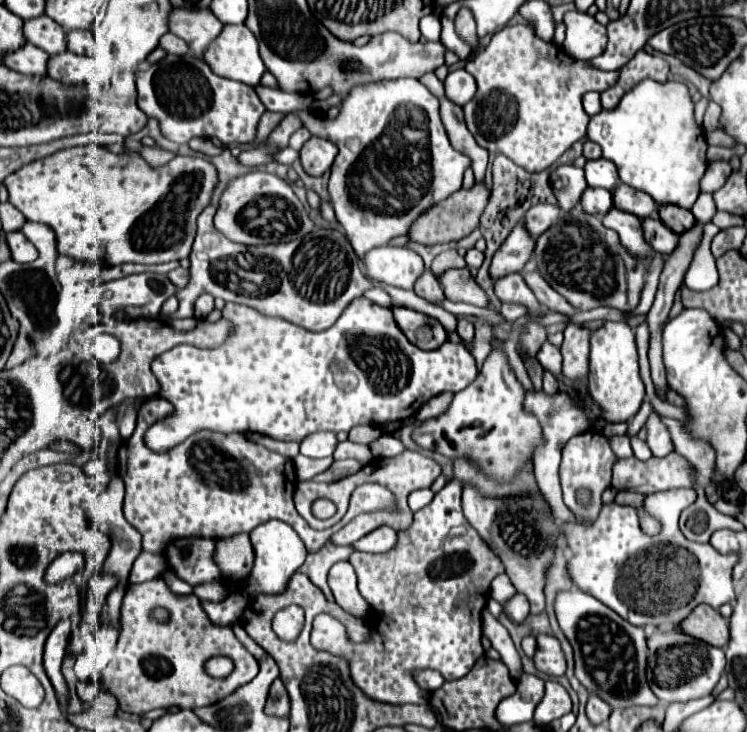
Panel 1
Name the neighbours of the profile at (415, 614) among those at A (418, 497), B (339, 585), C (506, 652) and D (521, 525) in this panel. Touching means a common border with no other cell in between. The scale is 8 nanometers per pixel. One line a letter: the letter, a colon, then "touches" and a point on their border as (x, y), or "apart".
A: touches (426, 504)
B: touches (358, 588)
C: touches (481, 621)
D: touches (479, 533)

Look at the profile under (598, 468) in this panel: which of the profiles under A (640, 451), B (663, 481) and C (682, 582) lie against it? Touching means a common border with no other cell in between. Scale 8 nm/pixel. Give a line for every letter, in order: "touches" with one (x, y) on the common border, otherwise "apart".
A: apart
B: touches (611, 471)
C: touches (597, 515)

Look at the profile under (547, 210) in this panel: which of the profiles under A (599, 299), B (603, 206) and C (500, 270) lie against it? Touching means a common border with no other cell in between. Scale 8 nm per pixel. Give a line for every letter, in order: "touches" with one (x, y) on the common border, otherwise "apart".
A: touches (549, 227)
B: apart
C: touches (526, 228)

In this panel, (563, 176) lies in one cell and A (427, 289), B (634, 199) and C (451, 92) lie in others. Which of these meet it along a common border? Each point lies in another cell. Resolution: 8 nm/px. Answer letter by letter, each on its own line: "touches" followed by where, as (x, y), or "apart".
A: apart
B: apart
C: apart

